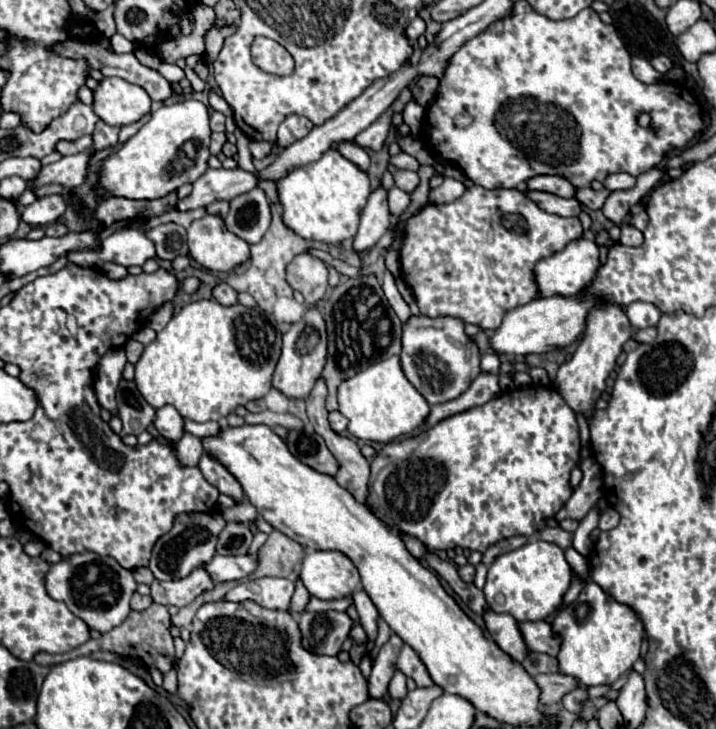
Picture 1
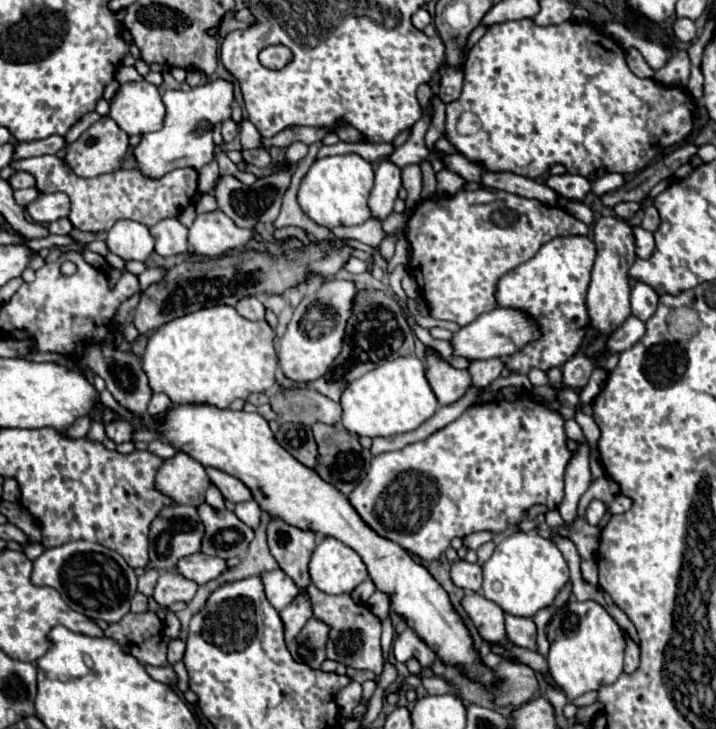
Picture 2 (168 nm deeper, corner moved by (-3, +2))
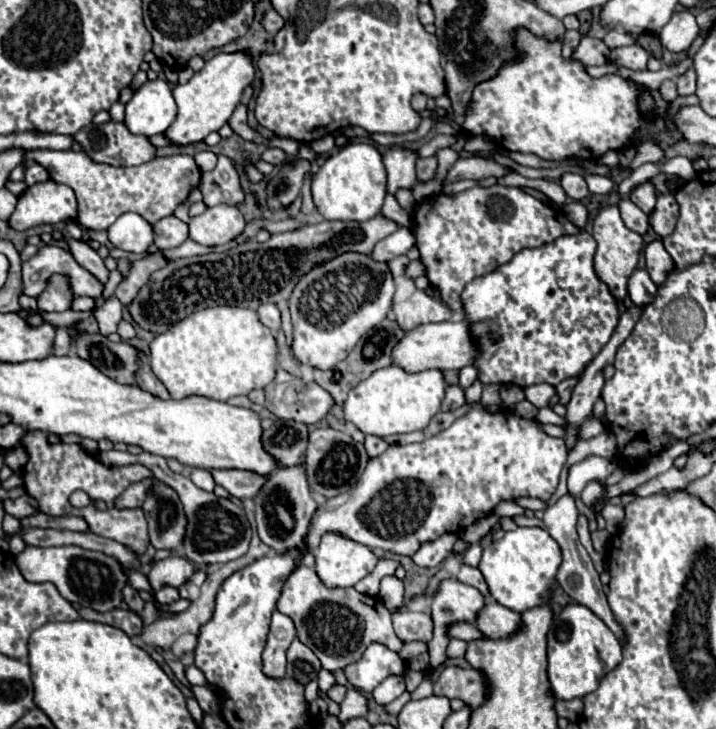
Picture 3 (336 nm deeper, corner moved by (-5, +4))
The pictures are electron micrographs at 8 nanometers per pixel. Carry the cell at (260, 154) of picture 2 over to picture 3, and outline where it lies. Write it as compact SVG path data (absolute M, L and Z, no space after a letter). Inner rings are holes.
M266 148L266 152L262 154L262 160L280 166L280 164L286 160L286 154L284 154L284 150L280 150L280 148Z

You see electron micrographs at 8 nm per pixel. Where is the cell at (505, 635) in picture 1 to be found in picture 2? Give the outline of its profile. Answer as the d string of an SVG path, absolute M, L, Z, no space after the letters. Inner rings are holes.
M480 594L464 596L462 604L464 604L464 610L468 612L468 616L472 618L472 622L476 624L478 632L482 634L482 638L486 638L506 650L514 648L514 644L510 644L510 640L506 640L506 628L504 628L506 612L502 608L498 608L498 604L486 600Z

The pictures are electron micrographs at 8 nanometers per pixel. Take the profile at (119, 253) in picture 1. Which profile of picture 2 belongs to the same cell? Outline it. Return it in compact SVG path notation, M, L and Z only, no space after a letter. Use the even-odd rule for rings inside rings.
M118 220L106 238L106 244L112 254L122 260L140 260L144 262L154 252L154 238L148 228L134 220Z

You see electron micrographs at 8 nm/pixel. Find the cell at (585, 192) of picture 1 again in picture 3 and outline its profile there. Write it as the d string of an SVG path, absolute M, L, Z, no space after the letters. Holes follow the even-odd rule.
M644 182L644 184L640 184L638 188L634 188L634 190L632 190L632 202L634 202L636 206L640 206L642 212L652 214L654 204L656 204L654 186L652 186L650 182Z

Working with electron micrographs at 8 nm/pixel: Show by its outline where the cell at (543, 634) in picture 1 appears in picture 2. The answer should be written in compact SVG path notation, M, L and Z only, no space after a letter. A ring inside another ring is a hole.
M506 614L506 634L508 638L520 646L520 648L528 648L528 650L538 650L536 644L536 624L532 618L518 618L512 614Z

